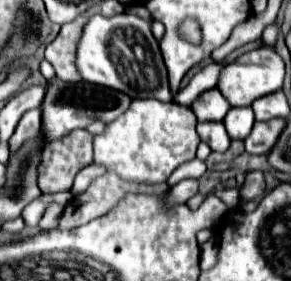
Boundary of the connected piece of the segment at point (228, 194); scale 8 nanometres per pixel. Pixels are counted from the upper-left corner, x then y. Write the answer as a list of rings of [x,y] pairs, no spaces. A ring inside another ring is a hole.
[[[239,187],[225,188],[220,191],[216,191],[215,195],[222,200],[229,209],[236,208],[239,205],[240,194]]]

